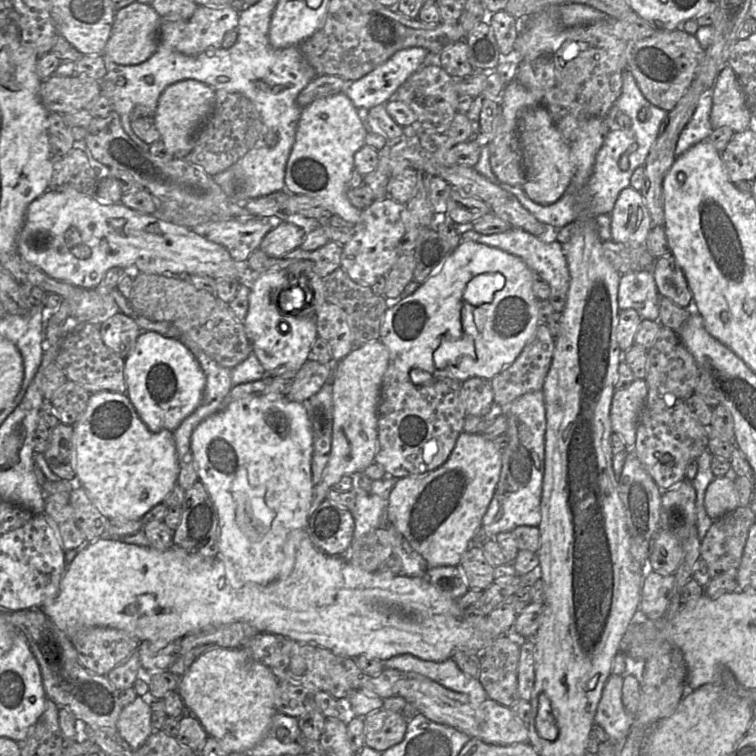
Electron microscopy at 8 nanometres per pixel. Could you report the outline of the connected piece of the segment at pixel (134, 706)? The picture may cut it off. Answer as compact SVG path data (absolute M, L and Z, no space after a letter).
M137 697L122 707L116 723L119 735L133 749L139 749L153 732L149 701Z

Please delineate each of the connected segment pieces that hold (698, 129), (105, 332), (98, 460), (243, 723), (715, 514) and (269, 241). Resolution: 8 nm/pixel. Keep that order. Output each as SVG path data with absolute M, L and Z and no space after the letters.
M712 92L701 95L691 119L679 136L675 149L676 157L682 155L693 145L708 139L713 131L711 124L712 105Z
M117 313L99 324L99 332L105 345L126 359L134 350L142 330L131 317Z
M126 393L91 394L85 412L73 429L76 486L85 489L107 519L141 520L177 484L181 463L173 432L150 431Z
M216 648L203 652L179 677L176 692L186 710L228 753L249 753L266 735L276 710L279 681L264 664L243 650Z
M732 475L715 477L707 488L704 503L708 516L714 521L738 508L738 492Z
M281 222L262 239L259 249L272 258L281 258L288 252L299 248L306 233L298 226Z

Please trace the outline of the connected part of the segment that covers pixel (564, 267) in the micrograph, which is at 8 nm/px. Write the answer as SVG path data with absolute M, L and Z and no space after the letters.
M514 227L506 232L491 235L479 234L474 230L467 230L461 233L460 236L462 240L470 240L499 248L521 258L533 272L537 272L547 281L550 286L550 296L548 300L556 312L563 313L570 286L570 273L563 245L558 240L544 242L534 235Z

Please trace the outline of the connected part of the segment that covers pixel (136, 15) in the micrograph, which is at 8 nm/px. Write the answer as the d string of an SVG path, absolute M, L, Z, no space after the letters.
M135 1L117 10L110 38L104 49L104 58L119 65L137 65L149 59L159 46L159 28L162 18L148 2Z

